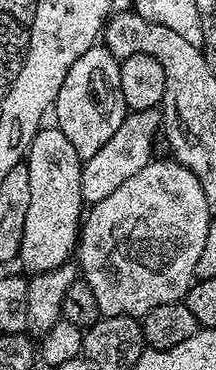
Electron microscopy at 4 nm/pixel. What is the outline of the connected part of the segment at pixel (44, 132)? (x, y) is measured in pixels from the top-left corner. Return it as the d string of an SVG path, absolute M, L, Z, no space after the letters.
M43 126L36 133L36 137L30 143L30 149L26 152L24 160L28 169L28 181L31 182L32 202L28 205L28 218L24 220L24 237L20 241L18 259L27 267L27 272L37 273L56 269L60 265L71 262L72 251L66 247L30 247L30 243L70 243L77 244L80 234L80 224L84 218L84 200L81 193L81 173L83 159L72 149L72 141L64 137L57 126Z

